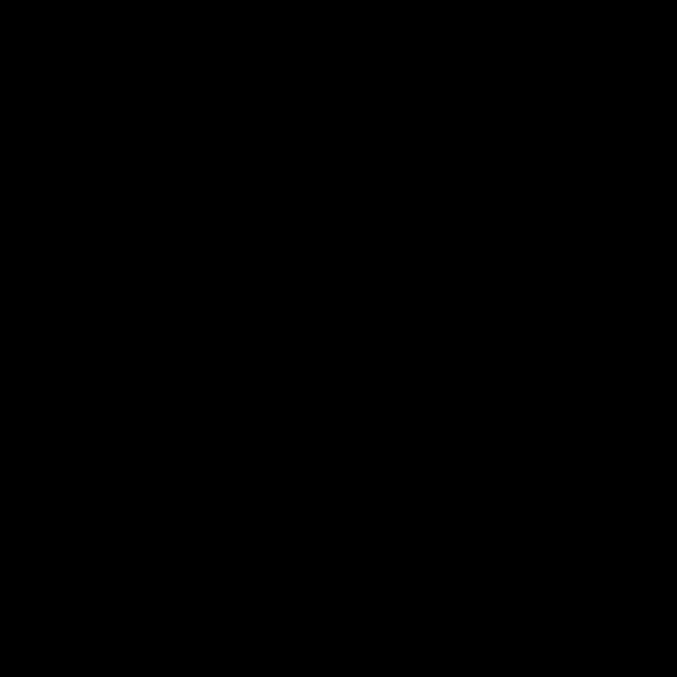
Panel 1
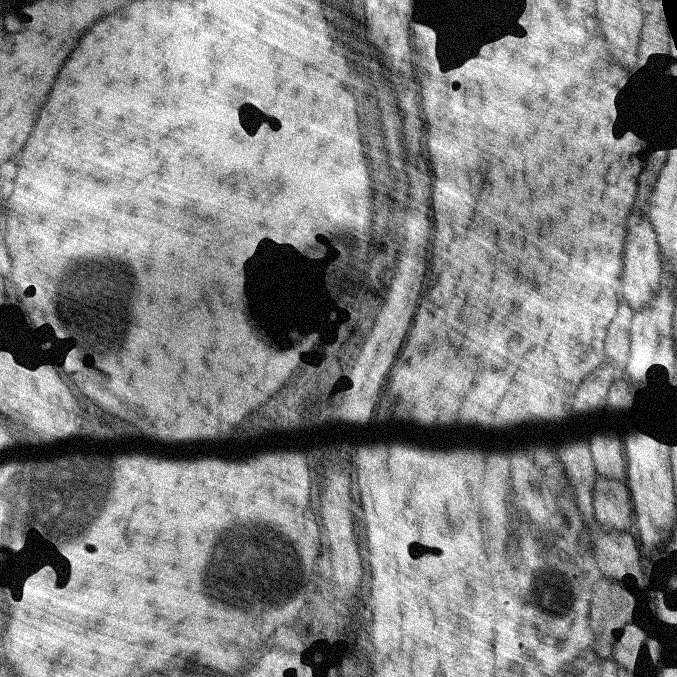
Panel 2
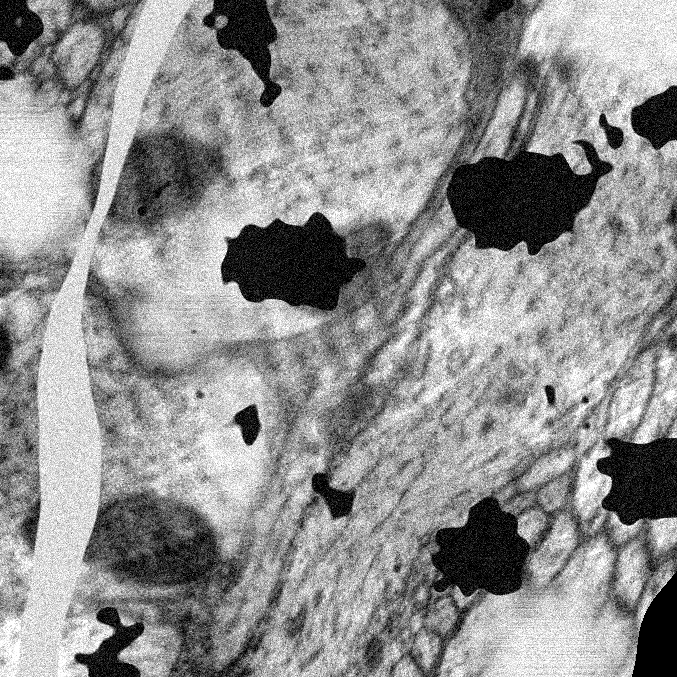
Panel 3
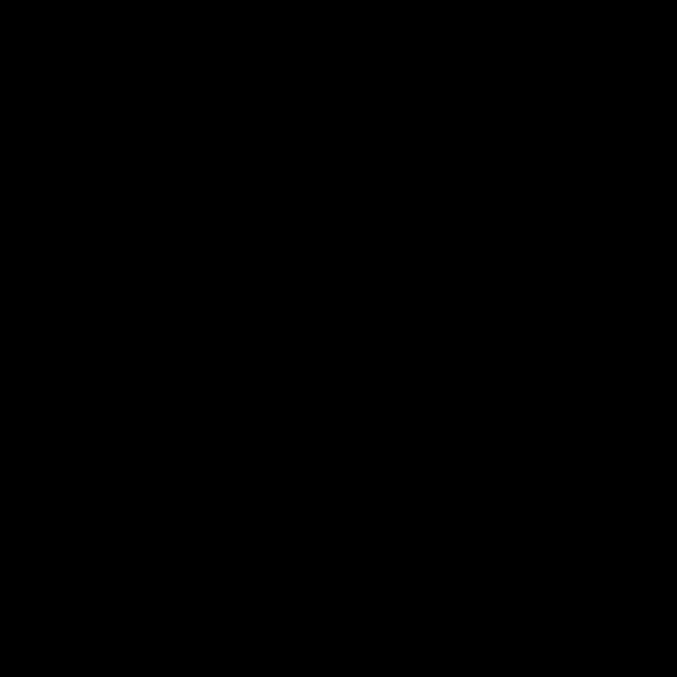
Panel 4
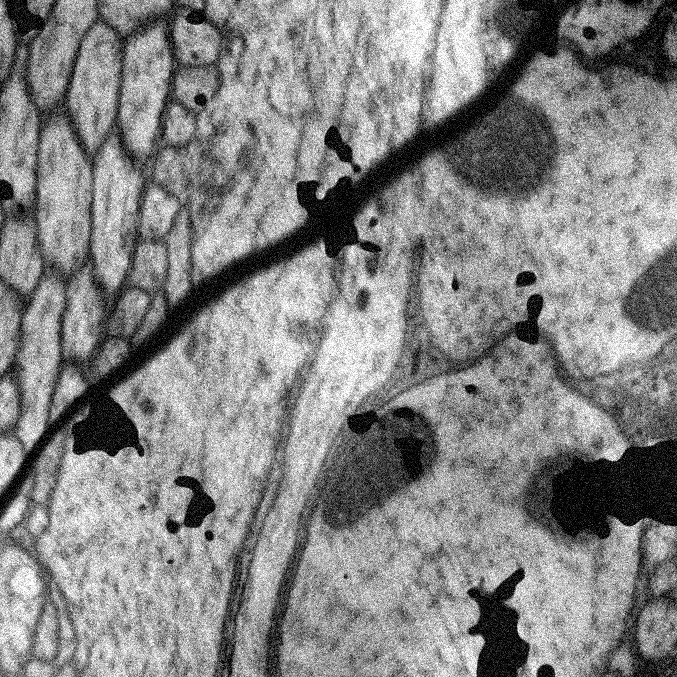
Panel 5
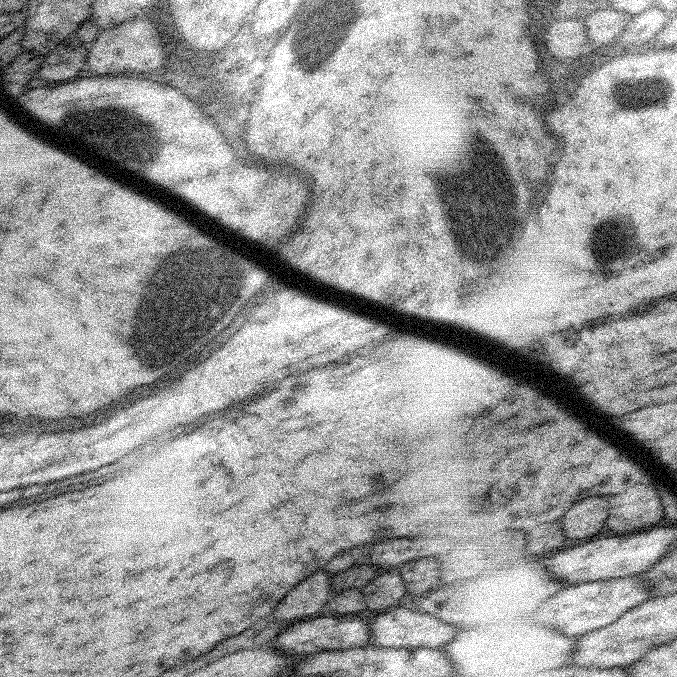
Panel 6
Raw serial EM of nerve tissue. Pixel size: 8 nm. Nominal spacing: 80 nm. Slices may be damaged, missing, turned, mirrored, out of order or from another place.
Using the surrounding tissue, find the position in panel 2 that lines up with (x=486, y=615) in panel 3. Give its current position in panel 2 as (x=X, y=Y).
(x=641, y=458)

